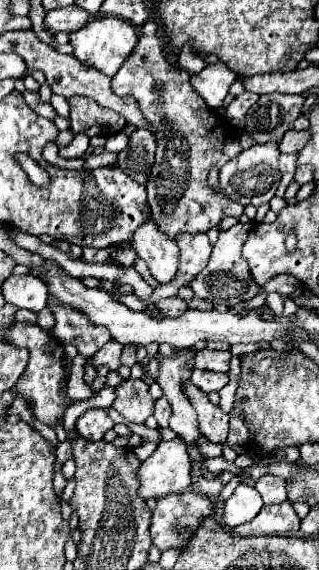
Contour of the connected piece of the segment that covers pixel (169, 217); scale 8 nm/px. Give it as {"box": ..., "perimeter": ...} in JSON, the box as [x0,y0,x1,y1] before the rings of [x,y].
{"box":[112,18,244,238],"perimeter":[[[150,18],[142,30],[138,40],[138,46],[134,48],[134,52],[130,54],[130,58],[125,60],[122,68],[112,76],[112,92],[118,96],[132,96],[140,102],[142,112],[146,114],[146,118],[150,118],[150,122],[154,122],[154,136],[158,142],[156,148],[156,162],[150,174],[150,182],[146,184],[146,192],[148,192],[148,204],[152,208],[152,214],[158,222],[158,226],[170,236],[176,238],[180,232],[190,232],[190,234],[198,234],[198,232],[208,232],[212,226],[218,226],[222,216],[236,216],[240,218],[240,214],[244,212],[242,204],[228,200],[220,188],[210,188],[208,184],[208,170],[210,166],[224,166],[230,158],[234,158],[236,154],[240,154],[240,146],[236,142],[234,132],[225,130],[225,121],[220,117],[220,122],[224,122],[218,128],[218,118],[214,116],[214,112],[206,106],[206,102],[194,92],[194,88],[190,86],[190,74],[186,70],[176,72],[162,54],[160,42],[156,38],[156,28],[158,24],[154,22],[156,18]]]}

